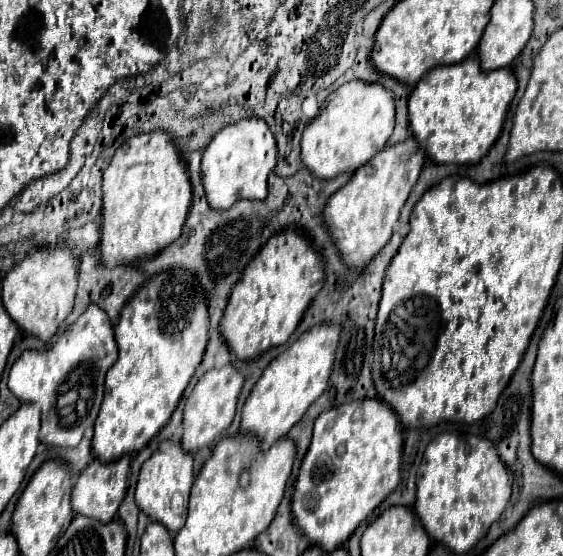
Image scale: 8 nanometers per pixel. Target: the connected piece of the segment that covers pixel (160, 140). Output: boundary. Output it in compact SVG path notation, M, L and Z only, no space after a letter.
M151 131L127 139L103 173L101 263L105 267L117 267L161 253L179 237L191 197L189 173L167 133Z

